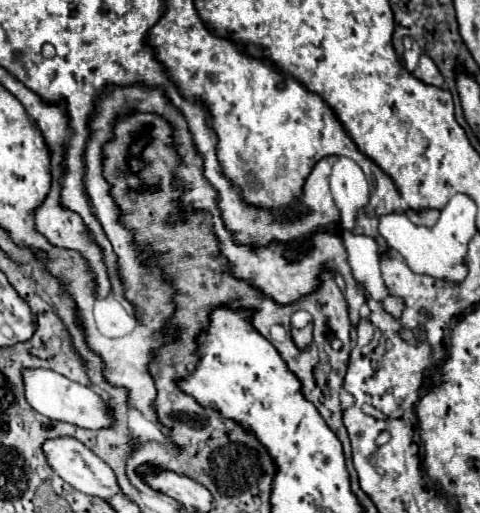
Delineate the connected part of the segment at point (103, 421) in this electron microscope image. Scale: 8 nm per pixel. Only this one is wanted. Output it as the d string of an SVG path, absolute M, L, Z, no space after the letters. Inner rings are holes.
M25 369L25 395L33 409L37 409L41 415L65 423L73 423L77 427L85 429L105 429L113 423L113 413L109 411L109 403L97 395L93 389L73 383L67 377L49 371L49 369Z

